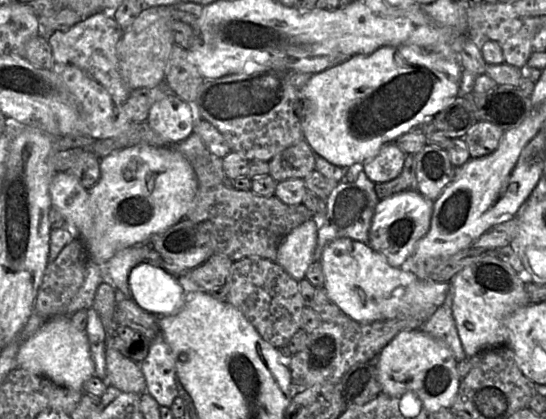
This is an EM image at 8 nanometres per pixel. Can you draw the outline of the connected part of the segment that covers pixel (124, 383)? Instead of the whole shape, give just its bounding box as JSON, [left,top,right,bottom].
[106,349,146,393]

